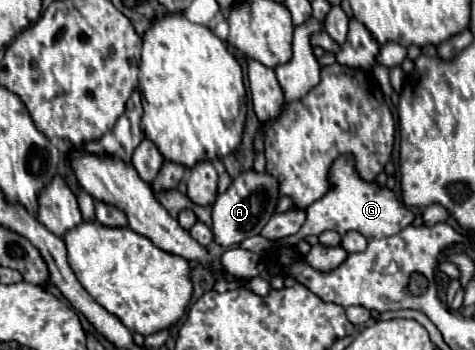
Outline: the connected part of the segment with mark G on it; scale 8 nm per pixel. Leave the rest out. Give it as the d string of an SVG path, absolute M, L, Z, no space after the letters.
M339 156L335 160L329 180L333 184L333 190L329 190L323 198L319 198L305 210L305 214L307 214L305 224L301 226L301 230L297 234L281 239L282 246L296 246L307 236L311 236L311 234L319 236L325 230L335 230L339 234L357 230L365 238L383 238L383 236L397 234L399 230L409 226L415 218L415 214L409 208L405 208L403 202L399 202L391 190L379 188L375 182L361 180L355 172L355 164L353 164L351 156Z

